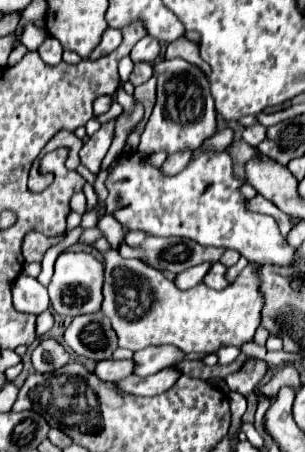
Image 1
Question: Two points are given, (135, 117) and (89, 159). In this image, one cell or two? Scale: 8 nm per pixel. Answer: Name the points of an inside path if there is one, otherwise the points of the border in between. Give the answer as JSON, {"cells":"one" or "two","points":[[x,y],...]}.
{"cells":"two","points":[[101,171],[102,161],[104,160],[106,154],[108,153],[108,150],[110,149],[110,146],[112,145],[112,142],[114,141],[115,119]]}

